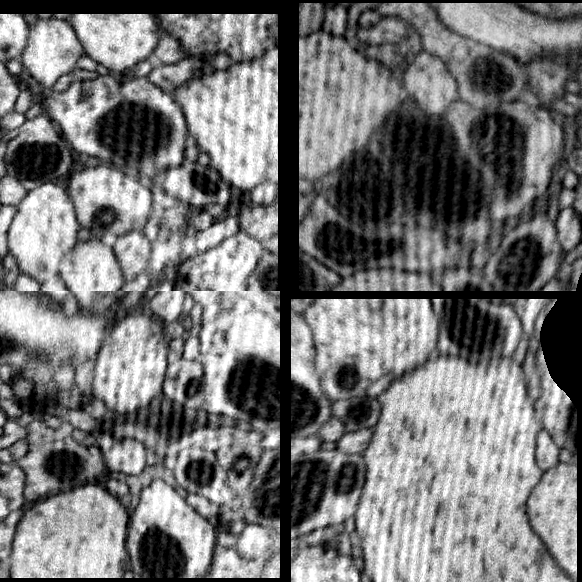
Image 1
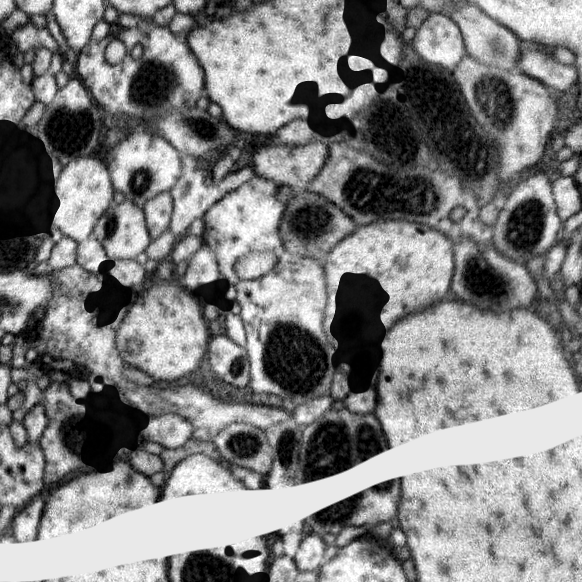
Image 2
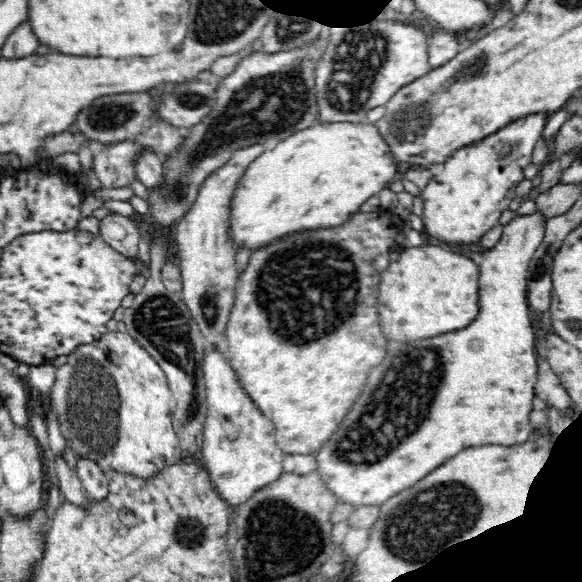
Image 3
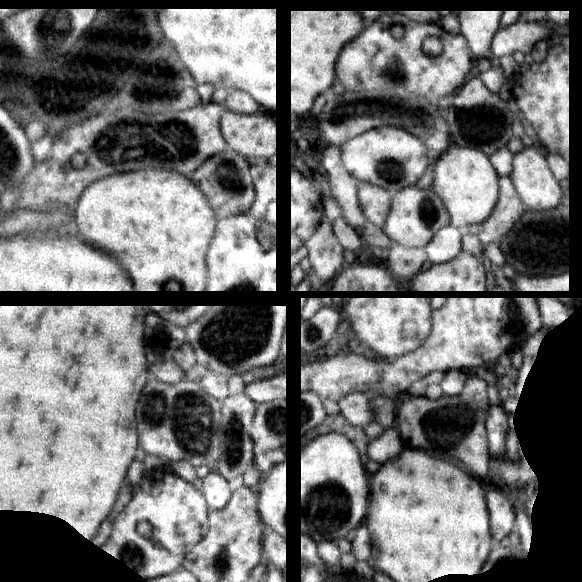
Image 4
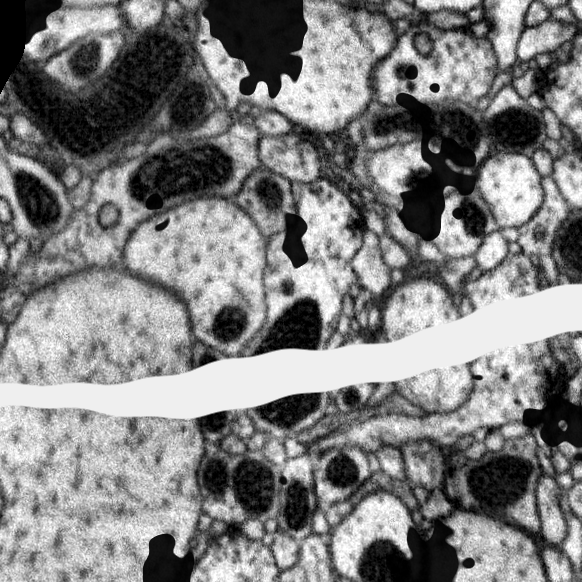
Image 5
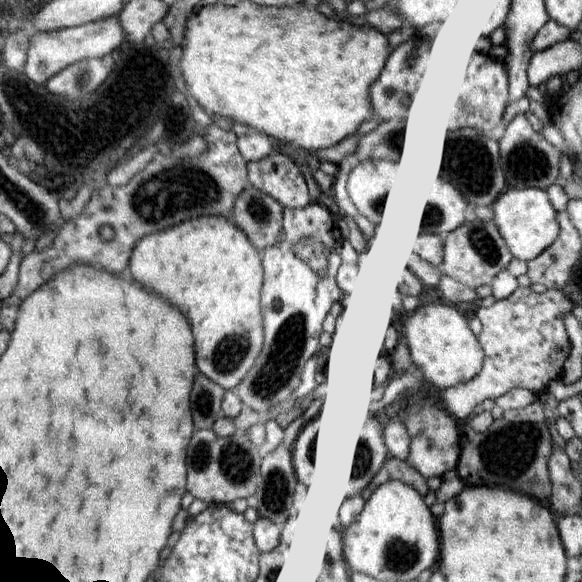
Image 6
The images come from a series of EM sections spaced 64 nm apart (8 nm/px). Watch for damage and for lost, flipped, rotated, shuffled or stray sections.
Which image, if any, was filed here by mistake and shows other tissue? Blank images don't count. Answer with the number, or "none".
3

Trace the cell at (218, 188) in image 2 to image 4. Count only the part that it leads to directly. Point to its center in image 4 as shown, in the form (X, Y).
(345, 190)

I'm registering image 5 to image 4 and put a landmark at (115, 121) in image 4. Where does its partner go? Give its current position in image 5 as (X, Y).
(153, 159)

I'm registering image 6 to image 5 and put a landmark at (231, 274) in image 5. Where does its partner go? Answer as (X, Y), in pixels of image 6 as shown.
(229, 302)

